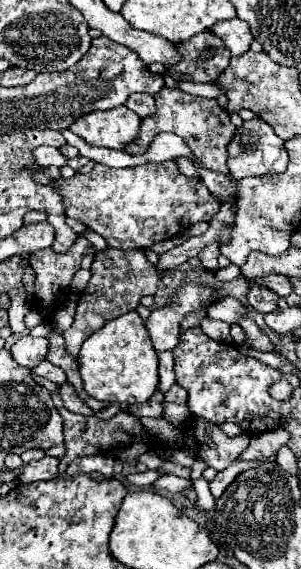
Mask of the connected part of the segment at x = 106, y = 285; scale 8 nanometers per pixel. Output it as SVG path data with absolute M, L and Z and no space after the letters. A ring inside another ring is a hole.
M105 248L101 252L95 252L93 264L91 264L91 280L81 292L81 298L77 302L75 320L67 332L63 332L65 338L65 350L77 358L81 344L97 332L107 320L117 318L129 310L135 310L139 306L139 300L143 296L153 296L159 282L157 268L145 258L143 250L117 250L117 248Z

